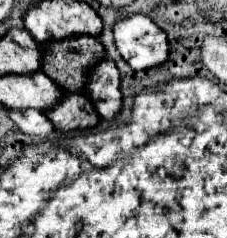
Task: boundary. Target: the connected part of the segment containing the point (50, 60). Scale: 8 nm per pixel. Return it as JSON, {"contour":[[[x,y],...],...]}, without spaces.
{"contour":[[[70,36],[70,40],[42,44],[42,54],[42,72],[66,92],[84,92],[88,70],[106,56],[94,36]]]}

